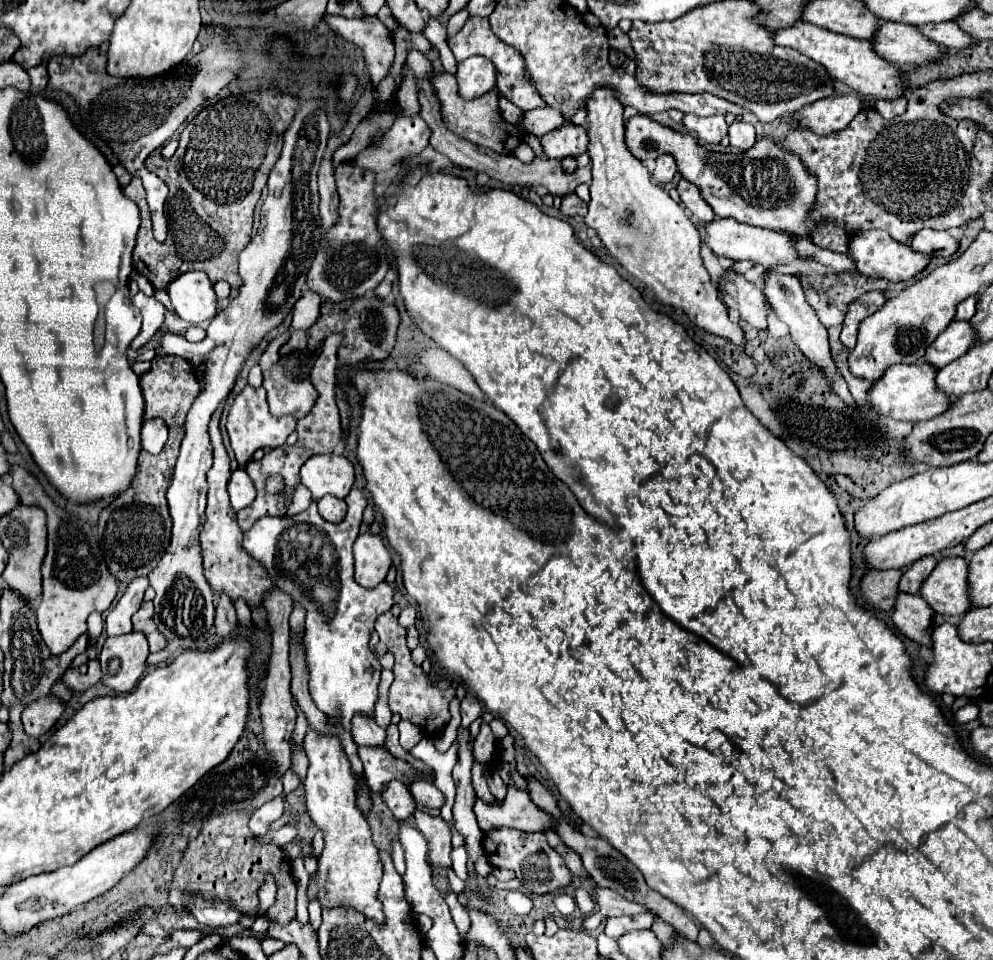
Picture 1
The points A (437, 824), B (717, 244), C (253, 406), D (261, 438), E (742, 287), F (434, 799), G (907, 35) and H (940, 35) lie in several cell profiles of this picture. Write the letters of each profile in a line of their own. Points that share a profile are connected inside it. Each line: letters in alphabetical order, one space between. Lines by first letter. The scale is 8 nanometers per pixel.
A
B
C D
E
F
G
H

